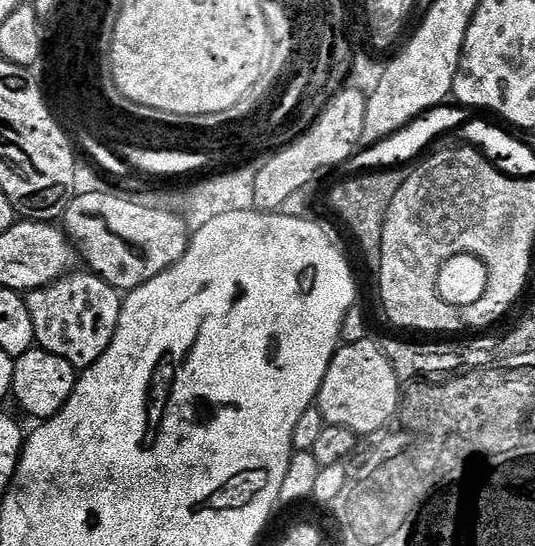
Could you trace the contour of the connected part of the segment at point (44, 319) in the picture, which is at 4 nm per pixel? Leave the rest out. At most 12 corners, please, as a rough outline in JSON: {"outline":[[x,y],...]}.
{"outline":[[77,269],[25,300],[36,346],[103,358],[123,295]]}

